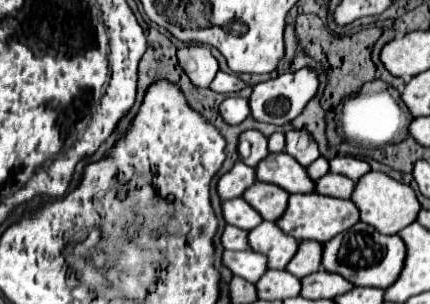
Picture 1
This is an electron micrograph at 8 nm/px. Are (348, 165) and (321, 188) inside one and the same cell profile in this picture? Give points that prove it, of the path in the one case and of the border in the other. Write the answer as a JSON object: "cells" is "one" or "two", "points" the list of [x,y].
{"cells":"two","points":[[330,172],[336,174],[343,174],[344,176],[347,176],[348,178],[357,181]]}

